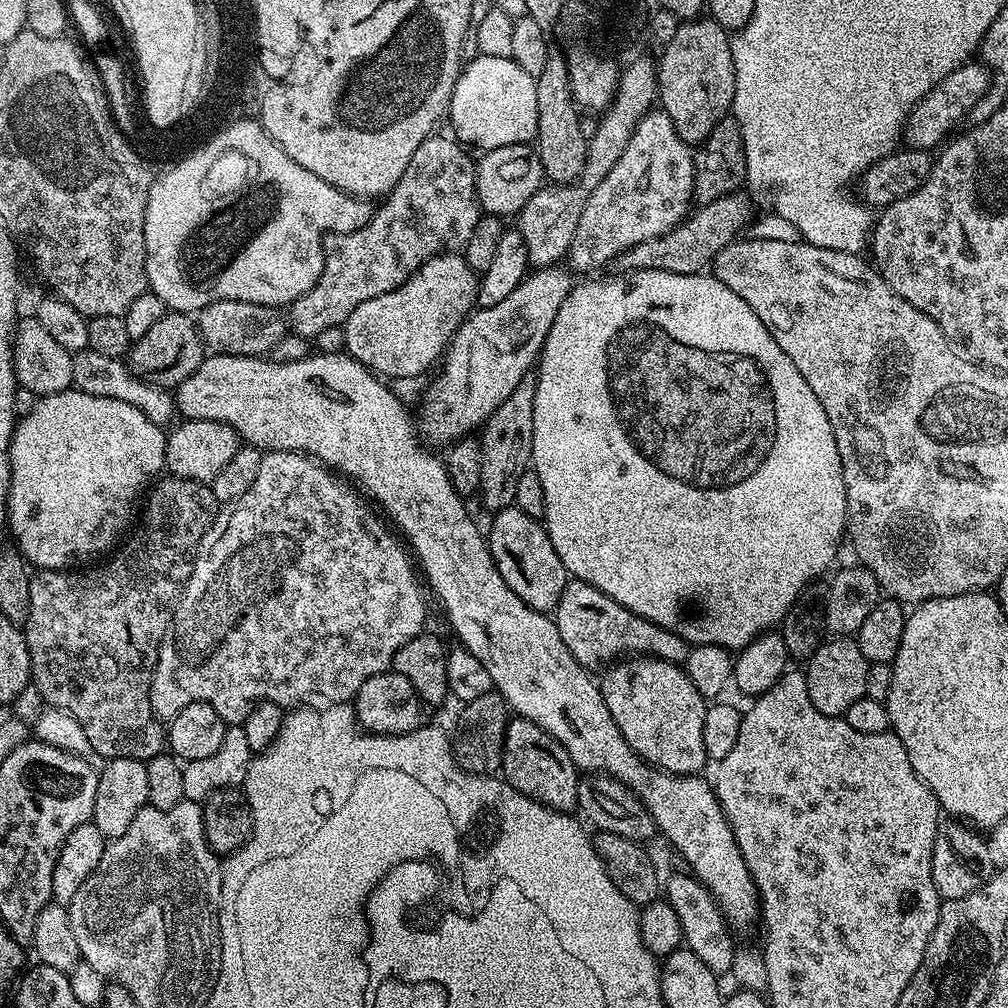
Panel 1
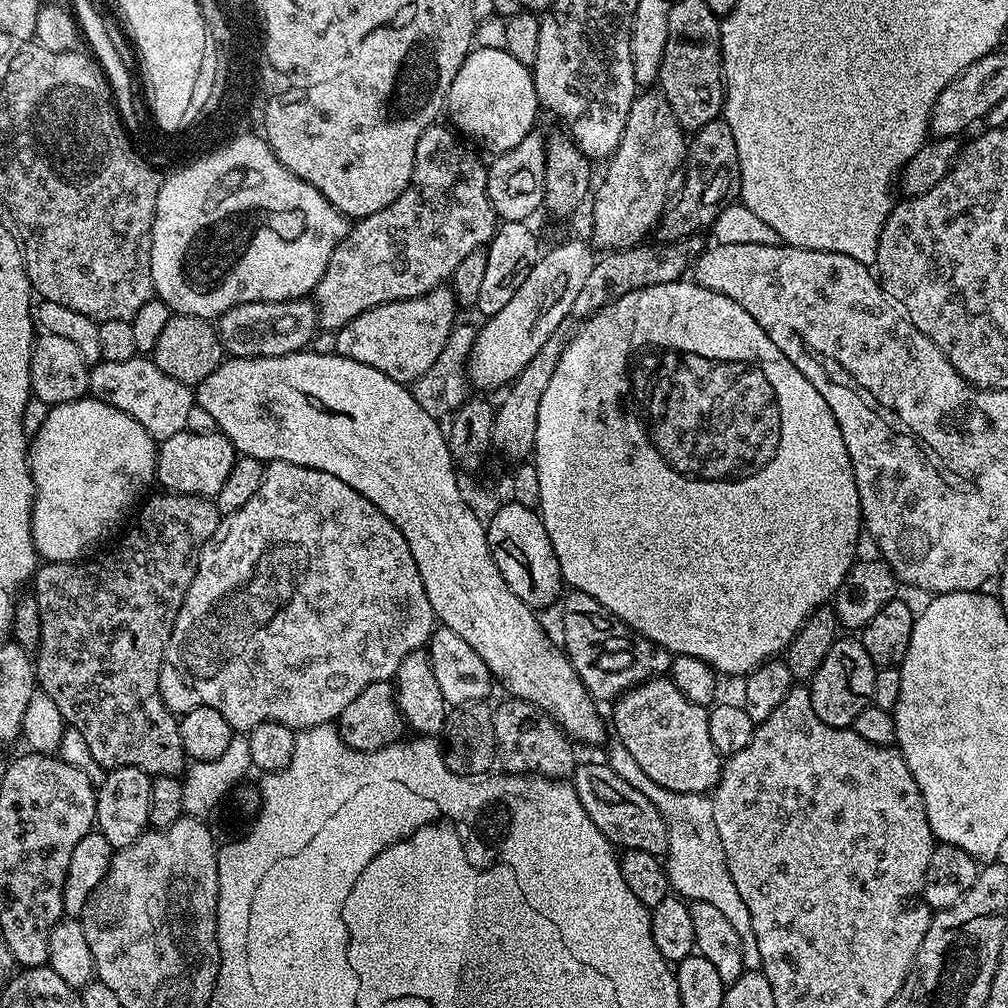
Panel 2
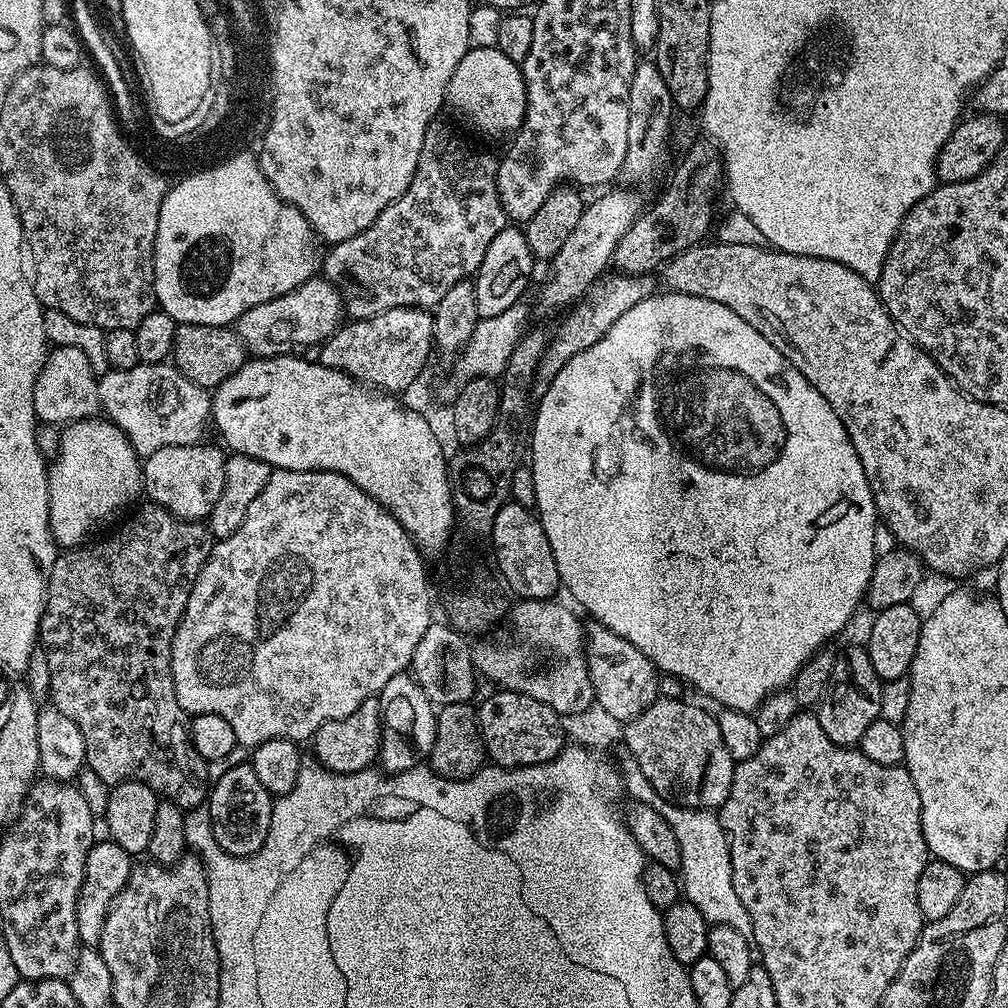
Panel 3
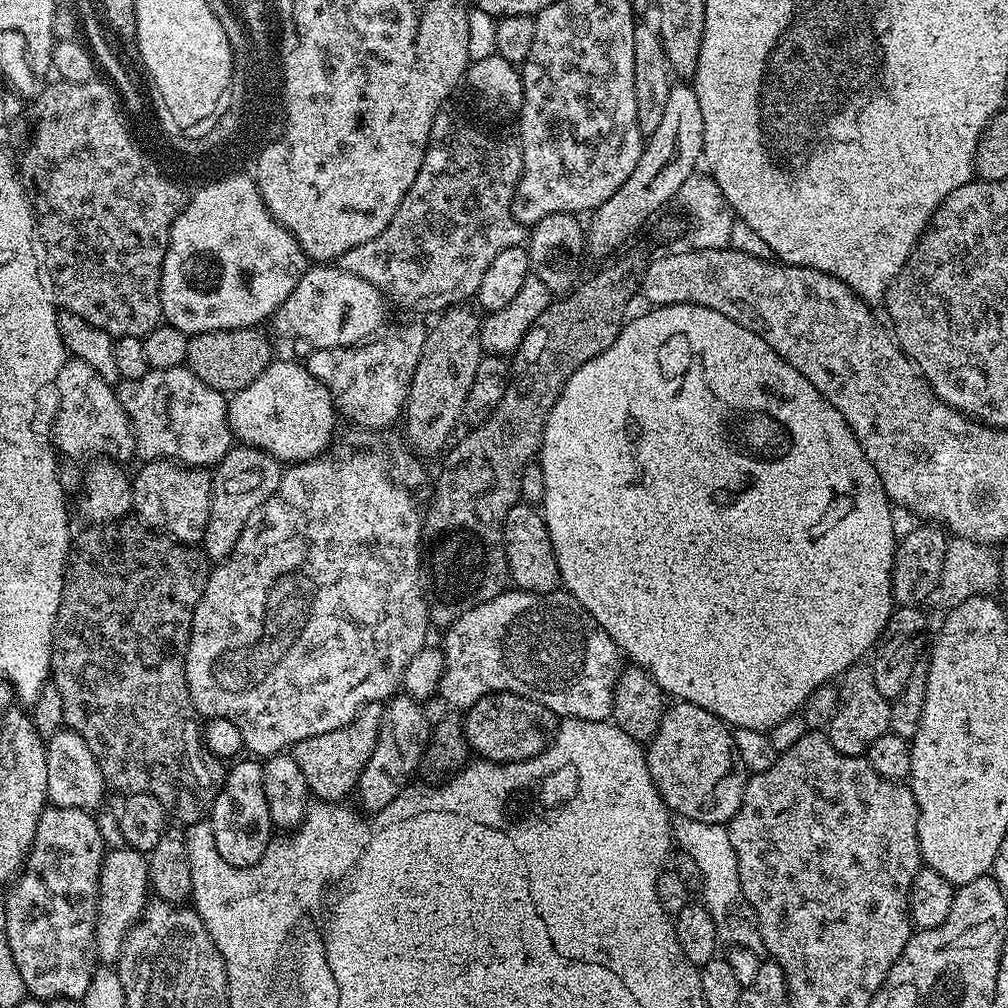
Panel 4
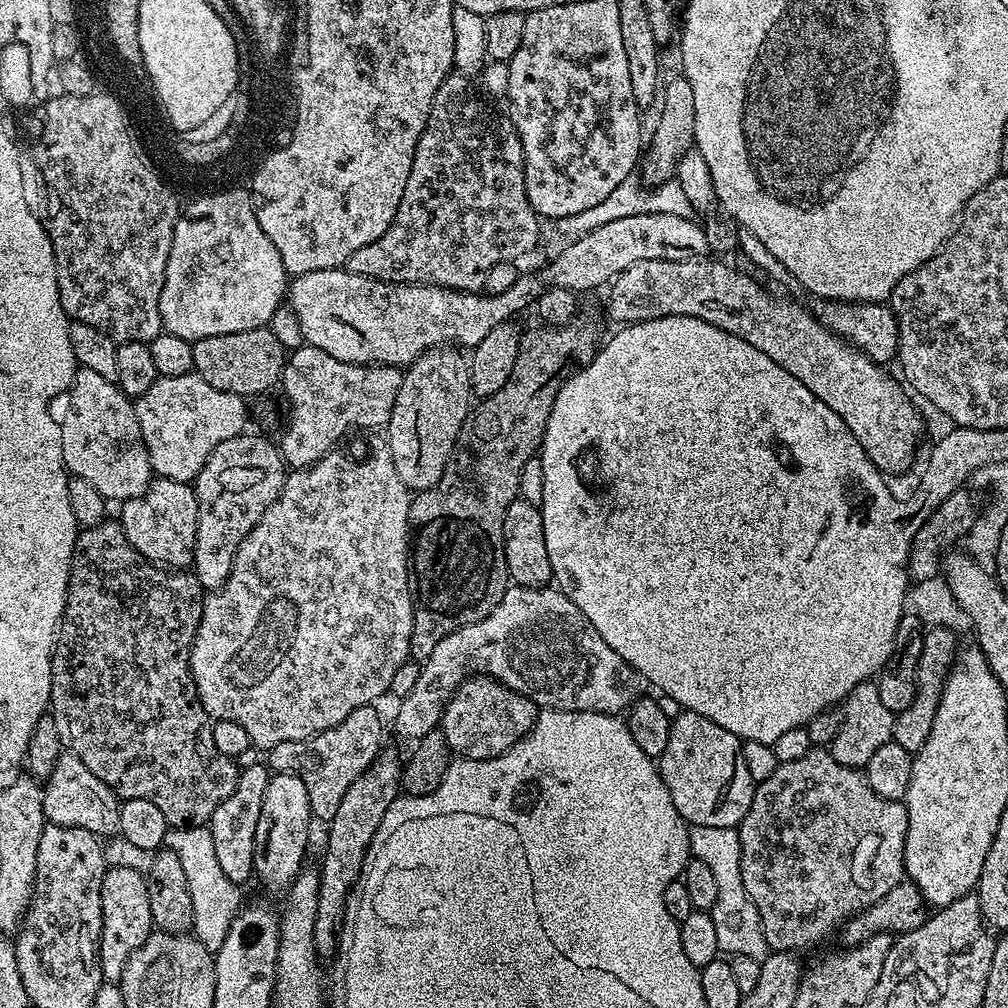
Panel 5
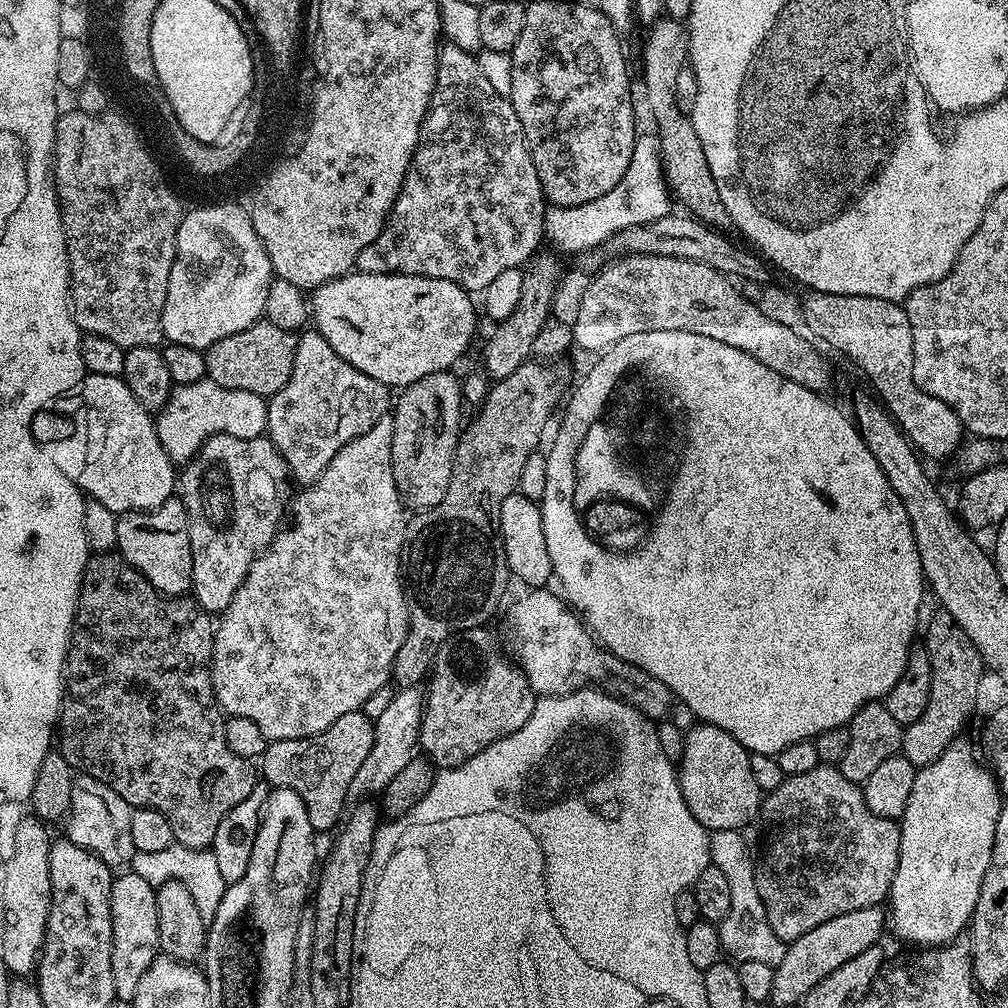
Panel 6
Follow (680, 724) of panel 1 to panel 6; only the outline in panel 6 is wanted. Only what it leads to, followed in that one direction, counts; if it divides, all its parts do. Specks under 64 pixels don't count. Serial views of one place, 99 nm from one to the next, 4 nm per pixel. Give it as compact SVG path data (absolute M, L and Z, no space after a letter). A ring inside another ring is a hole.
M693 723L689 732L683 733L684 749L678 761L678 779L682 798L686 806L690 806L690 814L698 818L698 822L709 833L722 830L744 830L752 819L762 812L762 793L758 782L754 782L754 774L750 771L750 753L735 740L730 733L713 724Z

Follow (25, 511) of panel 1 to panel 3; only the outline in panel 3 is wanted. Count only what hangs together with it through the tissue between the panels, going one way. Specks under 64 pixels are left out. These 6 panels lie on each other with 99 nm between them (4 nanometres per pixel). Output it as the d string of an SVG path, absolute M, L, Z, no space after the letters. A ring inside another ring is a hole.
M107 418L75 420L59 433L59 437L60 445L48 468L50 530L57 545L67 550L83 545L95 528L106 527L136 495L141 495L142 460L130 446L128 435Z

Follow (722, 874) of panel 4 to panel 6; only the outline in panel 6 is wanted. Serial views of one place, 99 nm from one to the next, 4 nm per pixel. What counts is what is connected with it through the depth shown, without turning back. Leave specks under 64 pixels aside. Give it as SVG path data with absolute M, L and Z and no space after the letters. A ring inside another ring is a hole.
M722 830L709 835L708 846L712 855L711 865L722 870L723 876L730 886L730 908L723 920L718 924L720 929L720 947L728 952L733 961L739 962L766 962L770 965L778 965L782 962L785 952L785 941L770 930L770 922L766 918L766 910L762 906L762 898L758 898L756 889L756 871L754 860L748 853L748 844L743 840L737 830Z

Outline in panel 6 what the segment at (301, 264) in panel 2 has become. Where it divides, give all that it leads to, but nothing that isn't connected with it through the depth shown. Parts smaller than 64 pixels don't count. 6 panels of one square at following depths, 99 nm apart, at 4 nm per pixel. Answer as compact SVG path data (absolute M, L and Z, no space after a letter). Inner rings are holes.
M235 204L221 208L211 206L204 212L196 212L196 215L189 216L184 221L184 227L176 235L174 266L170 266L166 306L160 319L164 340L169 344L207 350L214 342L246 330L263 317L266 294L273 279L270 258L266 254L264 243L254 230L249 212Z

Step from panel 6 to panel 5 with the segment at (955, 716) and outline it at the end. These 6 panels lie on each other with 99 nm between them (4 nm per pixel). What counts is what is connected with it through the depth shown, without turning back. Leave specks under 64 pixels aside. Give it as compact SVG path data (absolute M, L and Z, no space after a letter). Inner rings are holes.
M929 627L922 642L922 658L918 658L918 674L916 675L916 693L914 702L906 706L906 710L895 713L896 721L892 731L892 740L902 750L915 754L926 746L926 738L930 738L930 726L934 726L934 714L938 714L938 706L942 698L944 684L948 680L948 672L956 661L958 645L957 634L951 627Z

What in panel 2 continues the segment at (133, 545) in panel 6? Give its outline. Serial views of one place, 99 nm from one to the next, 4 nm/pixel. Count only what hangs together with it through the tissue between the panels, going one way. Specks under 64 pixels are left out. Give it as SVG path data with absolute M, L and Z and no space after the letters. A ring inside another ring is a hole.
M185 430L159 441L156 454L156 480L164 487L161 489L172 494L214 498L218 490L222 490L222 482L226 482L226 474L230 474L238 453L219 430L192 431Z

